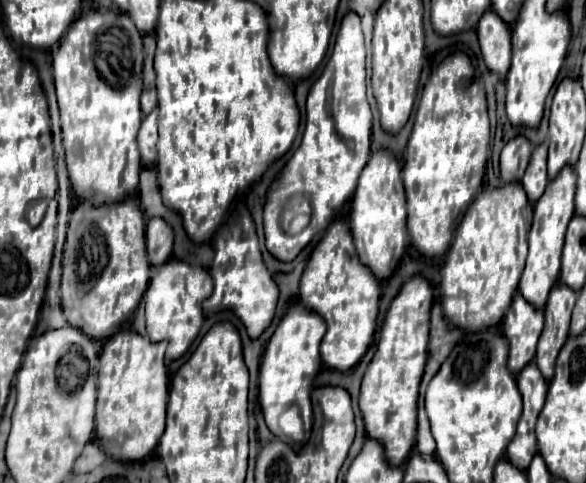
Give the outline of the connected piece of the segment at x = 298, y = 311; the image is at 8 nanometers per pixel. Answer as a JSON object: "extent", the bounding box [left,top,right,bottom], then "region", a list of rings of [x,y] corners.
{"extent":[259,304,326,440],"region":[[[296,304],[280,320],[274,336],[270,338],[266,346],[259,369],[259,404],[270,432],[278,436],[280,440],[284,440],[284,436],[278,428],[278,416],[290,404],[290,400],[300,406],[304,432],[306,436],[310,434],[310,428],[312,428],[310,392],[314,388],[314,378],[320,372],[320,342],[324,334],[326,334],[324,320],[318,314],[306,310],[302,304]]]}

